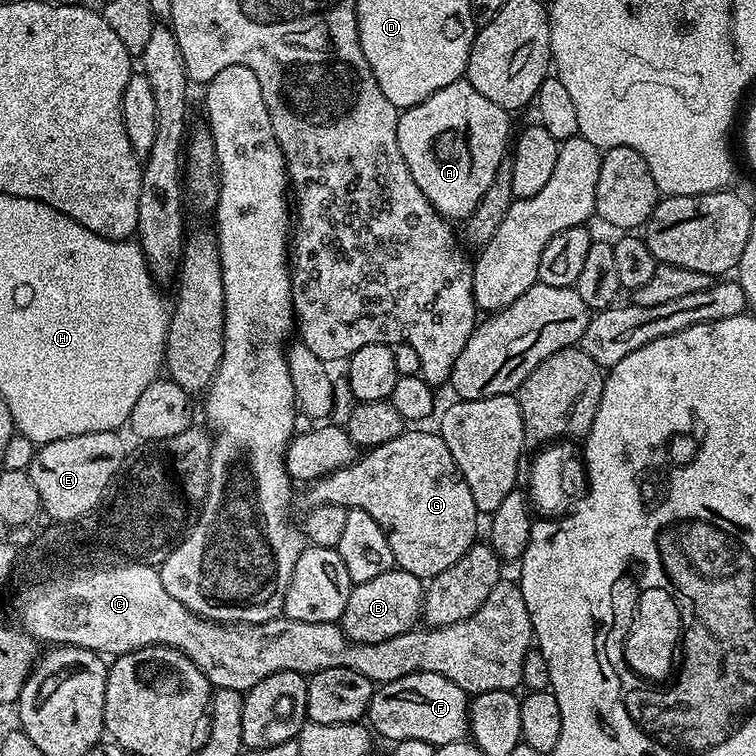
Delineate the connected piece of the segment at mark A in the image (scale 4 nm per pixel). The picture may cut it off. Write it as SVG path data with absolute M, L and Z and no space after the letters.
M466 78L442 86L430 98L400 112L398 150L402 150L418 190L441 216L452 222L463 221L480 203L509 151L508 120L509 113L478 94Z

